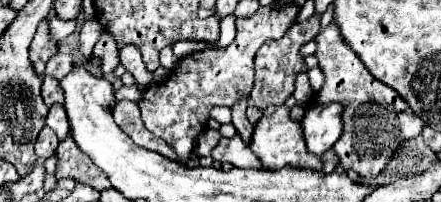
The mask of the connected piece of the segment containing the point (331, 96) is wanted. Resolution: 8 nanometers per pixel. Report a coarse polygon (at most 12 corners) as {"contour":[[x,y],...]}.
{"contour":[[332,23],[316,105],[344,103],[340,171],[376,177],[424,123]]}

